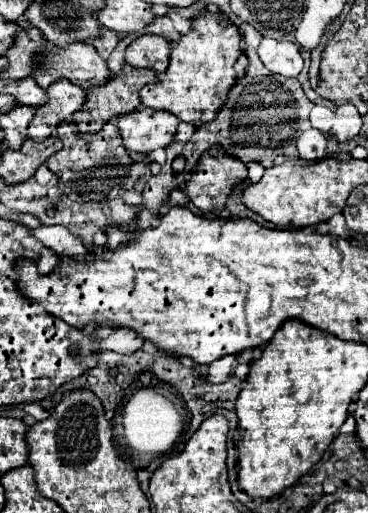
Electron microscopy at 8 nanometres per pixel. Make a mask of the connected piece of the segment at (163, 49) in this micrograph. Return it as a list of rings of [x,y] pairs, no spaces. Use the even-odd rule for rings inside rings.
[[[141,35],[137,37],[125,53],[125,59],[131,67],[145,67],[157,73],[165,73],[171,55],[171,41],[159,35]]]

